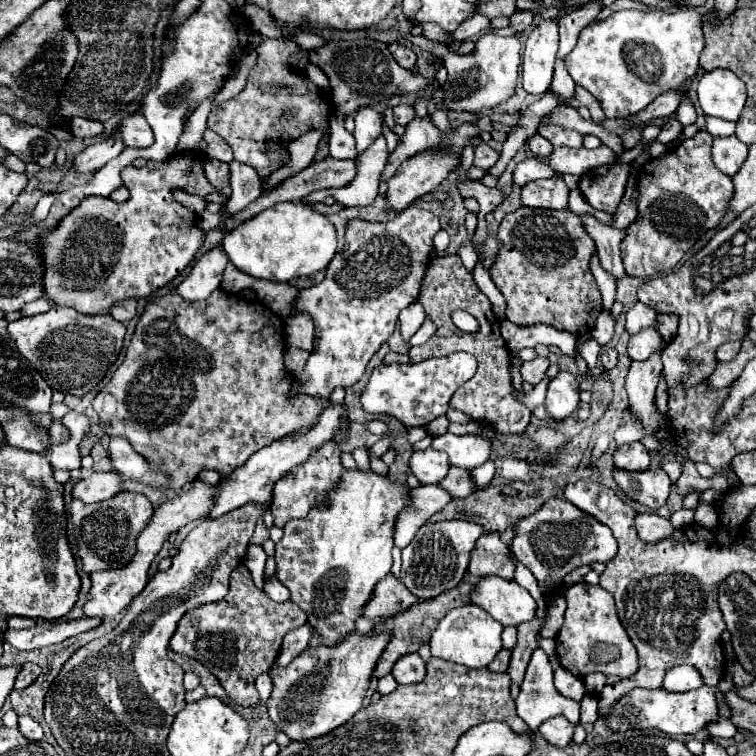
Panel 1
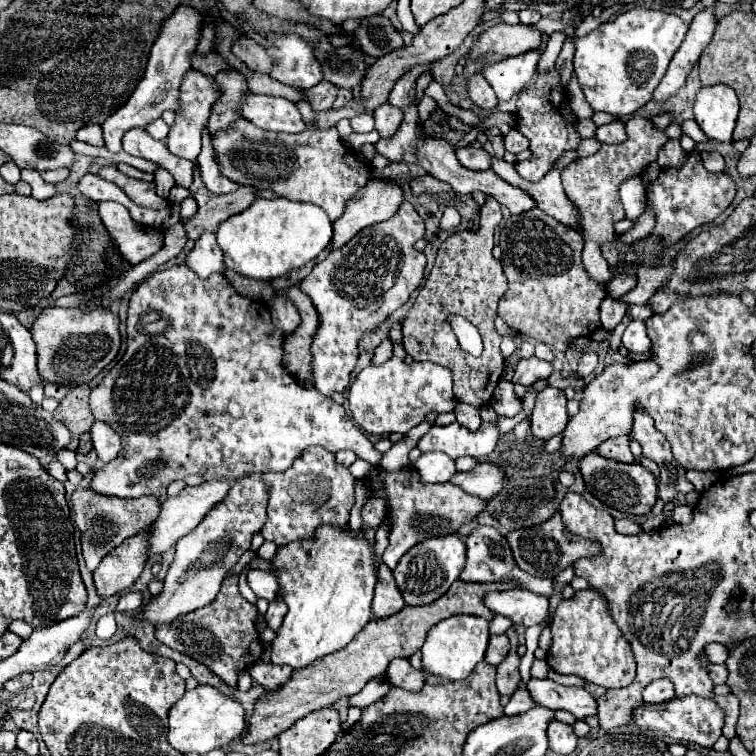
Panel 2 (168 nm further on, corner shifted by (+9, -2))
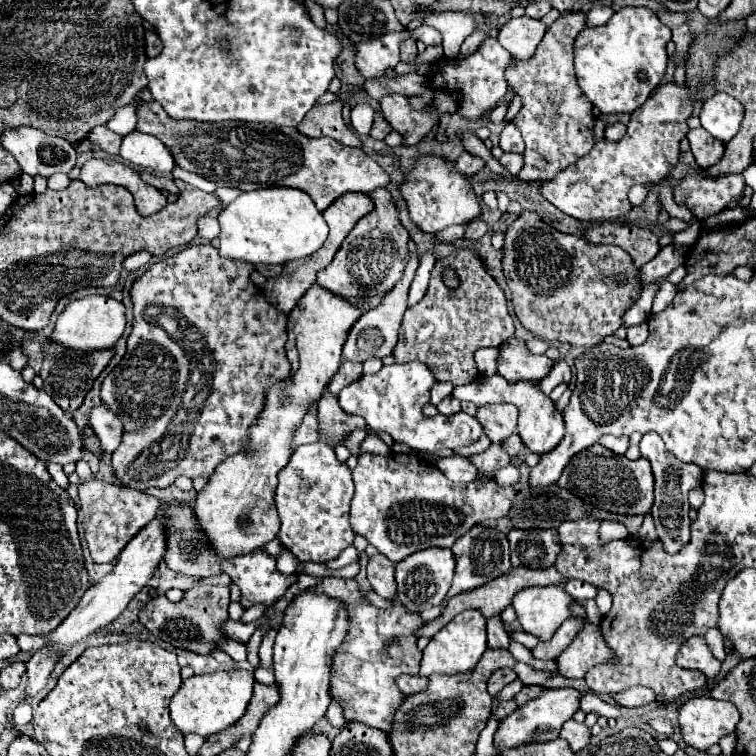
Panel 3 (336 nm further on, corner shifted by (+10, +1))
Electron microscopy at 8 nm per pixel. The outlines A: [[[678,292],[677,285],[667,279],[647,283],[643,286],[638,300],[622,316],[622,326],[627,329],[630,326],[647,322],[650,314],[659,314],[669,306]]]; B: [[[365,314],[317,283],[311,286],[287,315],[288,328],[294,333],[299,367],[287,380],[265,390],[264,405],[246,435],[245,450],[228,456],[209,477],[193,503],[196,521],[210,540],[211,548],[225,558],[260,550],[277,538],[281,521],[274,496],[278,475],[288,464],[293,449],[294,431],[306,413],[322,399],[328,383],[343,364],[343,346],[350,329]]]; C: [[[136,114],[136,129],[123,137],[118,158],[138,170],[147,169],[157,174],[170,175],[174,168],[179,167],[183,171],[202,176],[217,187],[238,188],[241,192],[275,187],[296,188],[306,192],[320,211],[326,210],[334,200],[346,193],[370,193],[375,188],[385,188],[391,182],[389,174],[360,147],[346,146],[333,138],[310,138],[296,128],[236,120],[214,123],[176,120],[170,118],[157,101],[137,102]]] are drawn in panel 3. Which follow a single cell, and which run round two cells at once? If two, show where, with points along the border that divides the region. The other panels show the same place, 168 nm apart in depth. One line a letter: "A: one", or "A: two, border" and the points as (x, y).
A: two, border (660, 282), (652, 300), (650, 308), (652, 312)
B: one
C: two, border (134, 129), (153, 135), (170, 153), (176, 166)

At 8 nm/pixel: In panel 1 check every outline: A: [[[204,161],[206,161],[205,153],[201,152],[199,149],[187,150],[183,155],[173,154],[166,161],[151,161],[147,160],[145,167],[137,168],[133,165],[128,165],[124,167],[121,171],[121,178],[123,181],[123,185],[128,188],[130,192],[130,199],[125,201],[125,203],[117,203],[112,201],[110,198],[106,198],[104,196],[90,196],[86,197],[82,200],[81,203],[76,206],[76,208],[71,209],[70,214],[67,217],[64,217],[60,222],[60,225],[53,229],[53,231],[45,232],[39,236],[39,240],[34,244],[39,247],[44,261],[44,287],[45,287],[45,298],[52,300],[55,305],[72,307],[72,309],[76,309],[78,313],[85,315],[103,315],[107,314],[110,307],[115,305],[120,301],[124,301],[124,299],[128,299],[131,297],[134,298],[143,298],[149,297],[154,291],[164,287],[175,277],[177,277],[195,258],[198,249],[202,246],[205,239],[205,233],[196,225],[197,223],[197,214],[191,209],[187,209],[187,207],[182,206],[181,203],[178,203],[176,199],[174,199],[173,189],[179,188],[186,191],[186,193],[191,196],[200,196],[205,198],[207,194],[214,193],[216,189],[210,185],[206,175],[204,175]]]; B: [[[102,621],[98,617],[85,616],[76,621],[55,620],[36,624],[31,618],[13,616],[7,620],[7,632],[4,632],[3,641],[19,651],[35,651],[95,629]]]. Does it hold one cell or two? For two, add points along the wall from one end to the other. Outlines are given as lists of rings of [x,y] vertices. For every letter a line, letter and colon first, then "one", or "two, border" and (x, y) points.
A: one
B: two, border (36, 625), (17, 629), (7, 628)

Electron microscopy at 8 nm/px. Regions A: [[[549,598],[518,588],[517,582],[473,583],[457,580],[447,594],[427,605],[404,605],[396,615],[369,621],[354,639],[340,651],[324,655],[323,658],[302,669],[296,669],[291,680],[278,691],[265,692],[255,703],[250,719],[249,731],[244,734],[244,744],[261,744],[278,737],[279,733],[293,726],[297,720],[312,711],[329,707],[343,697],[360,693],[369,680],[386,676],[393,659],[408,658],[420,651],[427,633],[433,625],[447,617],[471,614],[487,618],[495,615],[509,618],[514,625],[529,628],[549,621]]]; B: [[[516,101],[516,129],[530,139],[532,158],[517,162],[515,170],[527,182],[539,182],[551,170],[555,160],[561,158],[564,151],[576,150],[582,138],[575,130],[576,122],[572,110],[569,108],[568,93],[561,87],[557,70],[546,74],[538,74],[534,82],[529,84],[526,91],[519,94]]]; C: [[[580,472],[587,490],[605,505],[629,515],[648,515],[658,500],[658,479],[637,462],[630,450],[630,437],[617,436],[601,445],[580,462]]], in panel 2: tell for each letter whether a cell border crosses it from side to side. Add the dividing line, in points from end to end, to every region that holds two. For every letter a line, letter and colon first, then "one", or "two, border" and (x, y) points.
A: two, border (517, 588), (489, 591), (482, 597), (483, 604), (495, 614)
B: one
C: two, border (596, 451), (602, 456), (621, 462), (630, 463), (636, 461)

